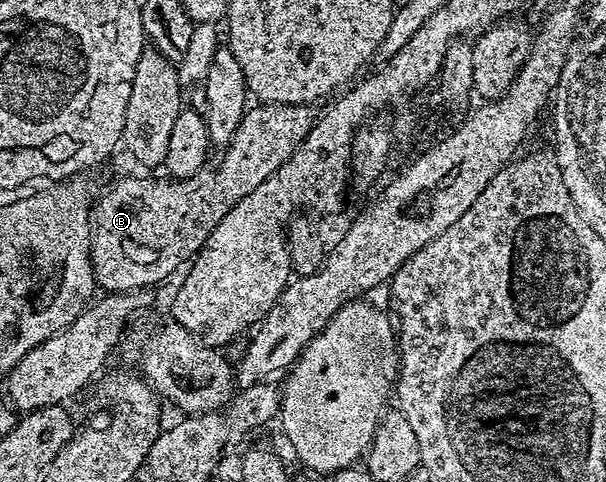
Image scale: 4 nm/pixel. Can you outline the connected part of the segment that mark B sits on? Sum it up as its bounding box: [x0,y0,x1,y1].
[91,103,317,292]

